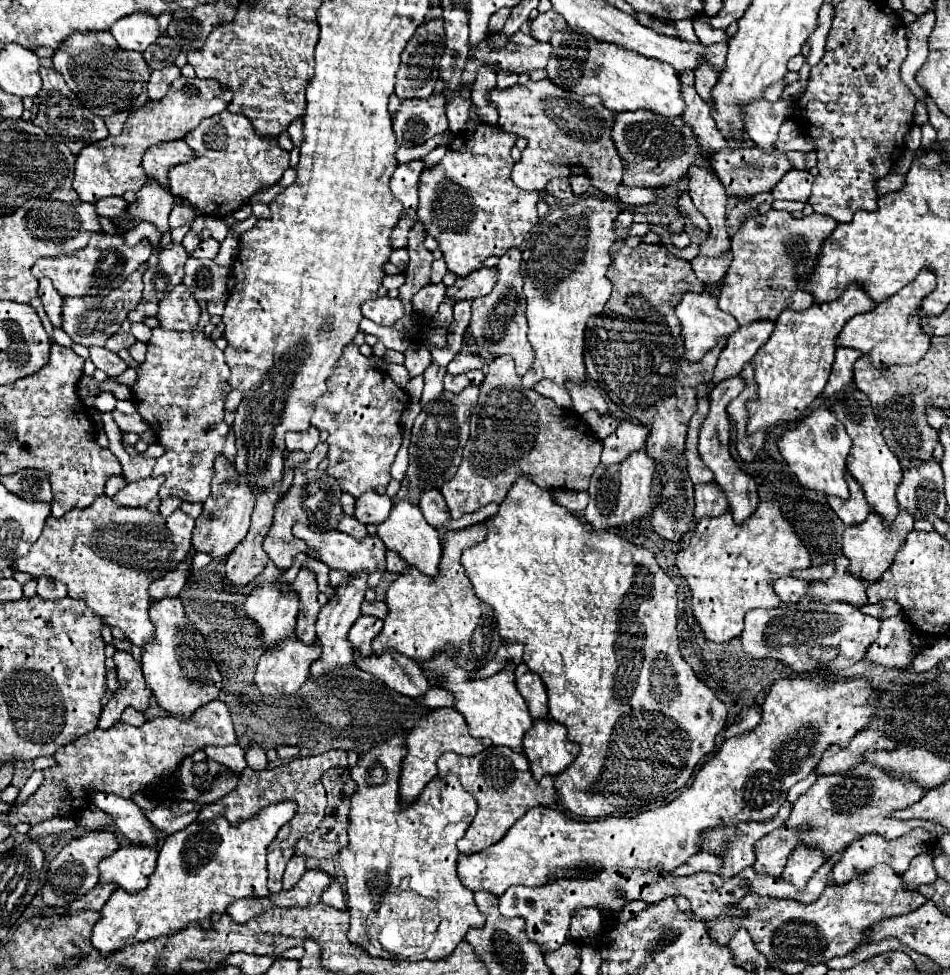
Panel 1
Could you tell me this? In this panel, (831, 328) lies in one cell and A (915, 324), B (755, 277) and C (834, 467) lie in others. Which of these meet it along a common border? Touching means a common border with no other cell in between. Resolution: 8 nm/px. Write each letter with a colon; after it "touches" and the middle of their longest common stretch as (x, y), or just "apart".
A: touches (851, 318)
B: touches (793, 309)
C: touches (794, 421)

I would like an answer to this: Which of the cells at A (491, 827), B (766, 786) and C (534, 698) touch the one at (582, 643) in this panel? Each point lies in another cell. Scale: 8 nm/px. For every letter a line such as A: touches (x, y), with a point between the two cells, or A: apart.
A: touches (554, 788)
B: touches (598, 818)
C: touches (542, 682)

